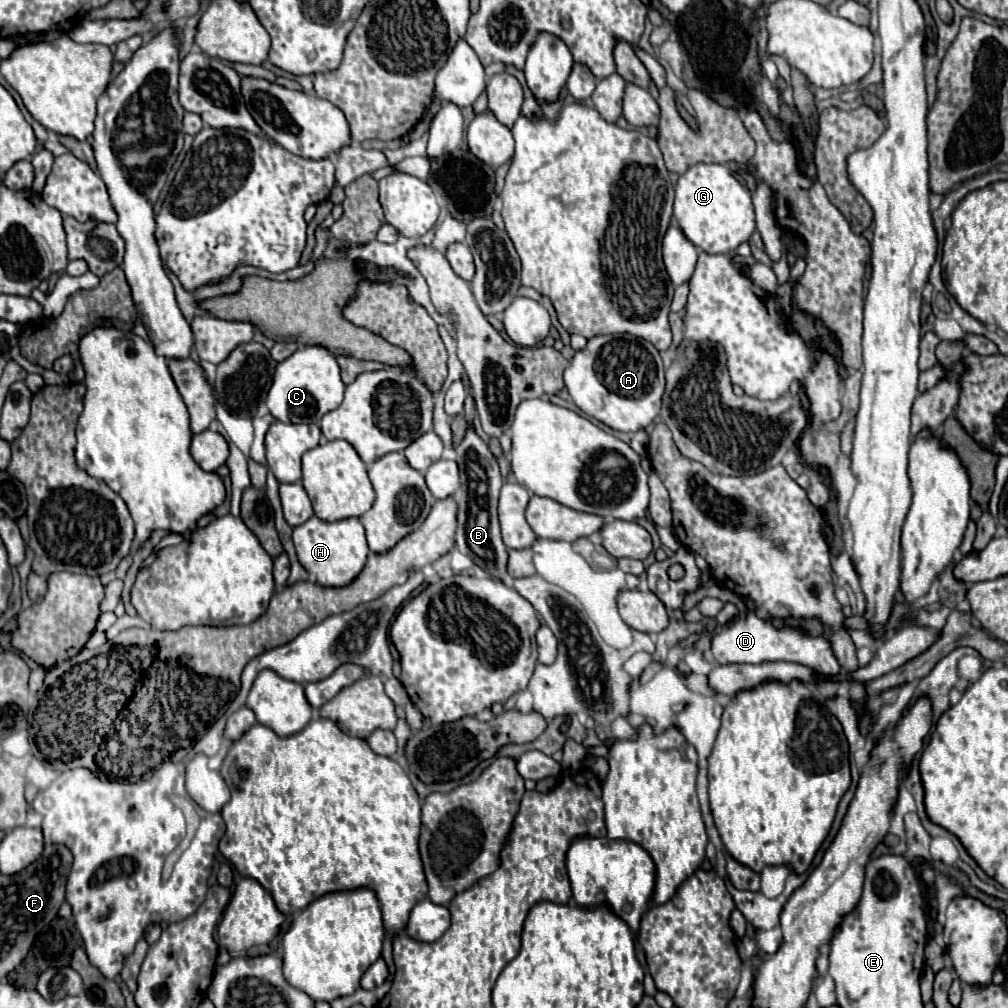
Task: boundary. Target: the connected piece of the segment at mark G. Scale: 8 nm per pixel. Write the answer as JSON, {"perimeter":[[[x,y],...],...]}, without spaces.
{"perimeter":[[[697,163],[685,171],[675,185],[673,215],[685,237],[705,253],[731,253],[749,241],[755,231],[751,191],[725,165]]]}

